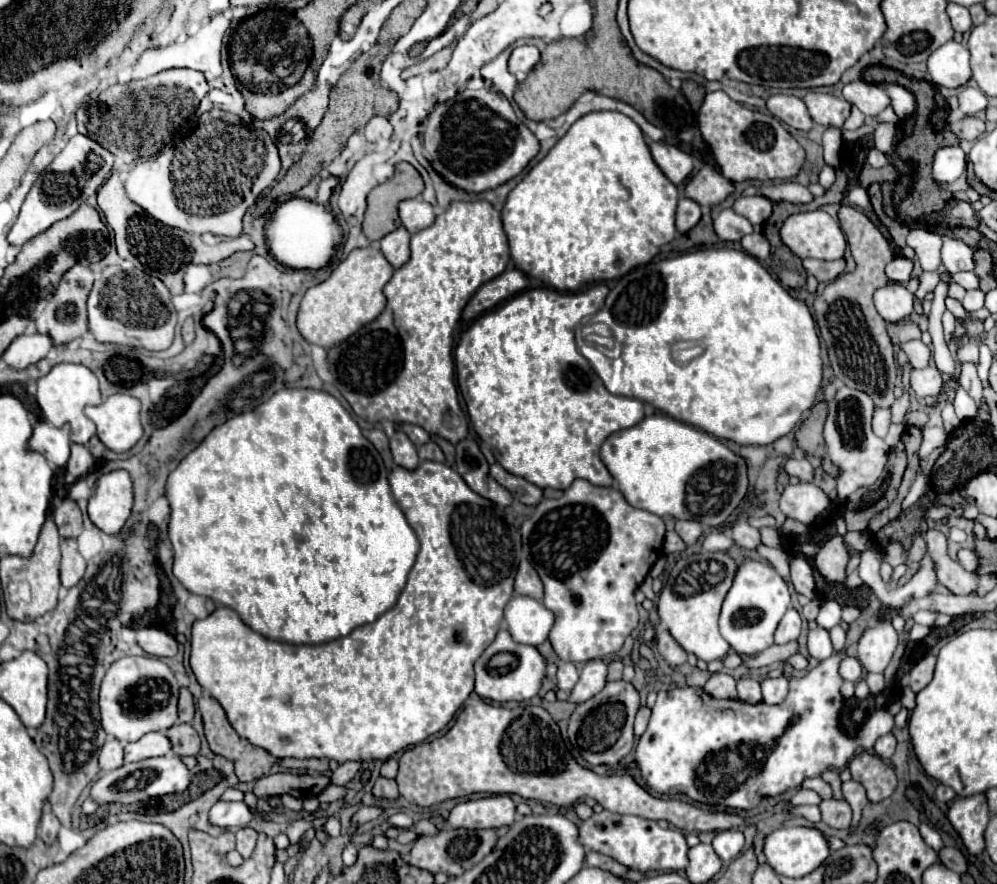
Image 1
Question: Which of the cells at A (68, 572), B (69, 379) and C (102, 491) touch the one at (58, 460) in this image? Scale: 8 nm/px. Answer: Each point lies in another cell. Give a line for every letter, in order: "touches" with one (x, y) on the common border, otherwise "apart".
A: apart
B: touches (61, 427)
C: apart

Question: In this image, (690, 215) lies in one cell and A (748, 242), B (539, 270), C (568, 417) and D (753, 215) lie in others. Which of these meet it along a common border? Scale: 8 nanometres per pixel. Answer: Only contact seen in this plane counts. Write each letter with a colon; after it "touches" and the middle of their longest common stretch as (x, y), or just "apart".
A: apart
B: touches (675, 215)
C: apart
D: apart

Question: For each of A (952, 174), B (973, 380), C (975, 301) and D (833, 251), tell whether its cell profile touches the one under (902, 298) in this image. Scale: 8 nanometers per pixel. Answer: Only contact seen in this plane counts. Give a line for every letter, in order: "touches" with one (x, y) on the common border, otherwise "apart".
A: apart
B: apart
C: apart
D: apart

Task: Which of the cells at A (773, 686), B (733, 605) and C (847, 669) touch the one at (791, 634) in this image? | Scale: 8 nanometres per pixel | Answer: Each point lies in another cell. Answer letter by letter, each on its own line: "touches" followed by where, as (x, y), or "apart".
A: apart
B: touches (778, 624)
C: apart

